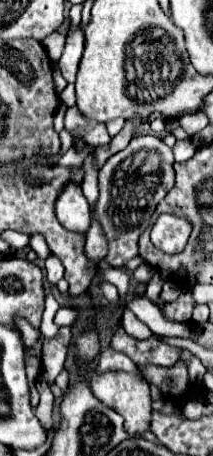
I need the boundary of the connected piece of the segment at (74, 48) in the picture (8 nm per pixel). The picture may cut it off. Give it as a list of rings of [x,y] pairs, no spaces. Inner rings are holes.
[[[79,29],[67,33],[67,45],[65,45],[65,51],[59,59],[59,69],[61,69],[63,77],[67,79],[67,83],[75,83],[77,65],[79,65],[79,59],[83,55],[83,43],[85,43],[85,39],[83,39],[83,33]]]

